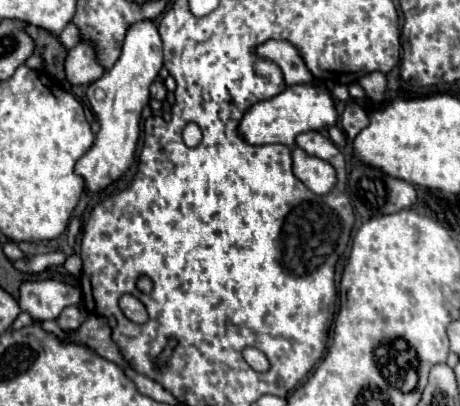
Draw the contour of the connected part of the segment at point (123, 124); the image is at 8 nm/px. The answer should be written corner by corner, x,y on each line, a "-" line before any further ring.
154,22
134,24
124,40
122,54
116,64
86,90
90,106
100,122
94,146
76,162
74,172
84,180
84,188
92,194
104,192
110,184
120,180
134,164
136,144
140,138
140,114
148,104
148,88
162,68
162,40

